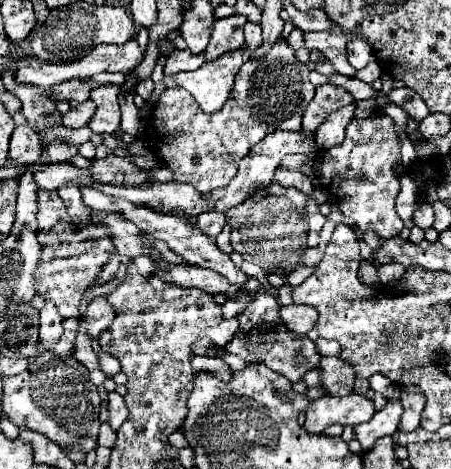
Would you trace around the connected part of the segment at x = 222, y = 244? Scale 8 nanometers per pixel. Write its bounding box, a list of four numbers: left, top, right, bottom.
[215,223,232,254]

